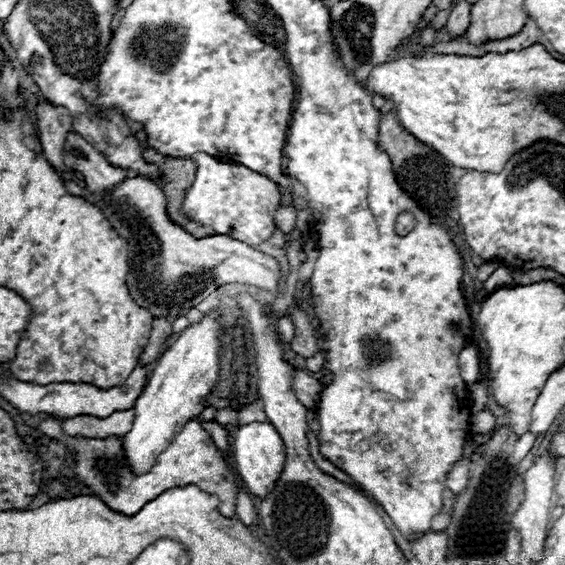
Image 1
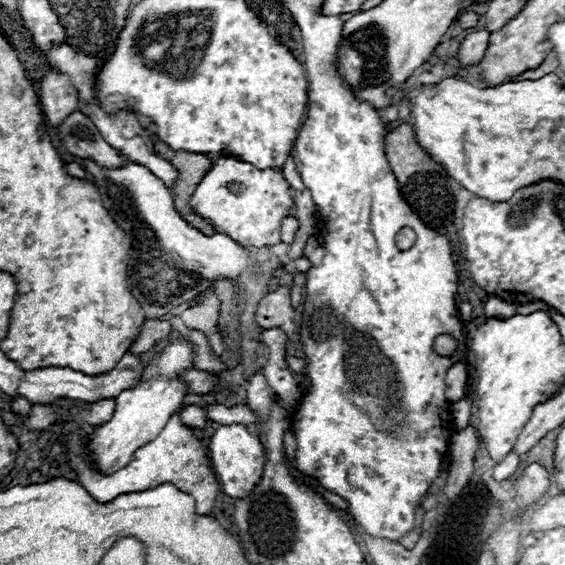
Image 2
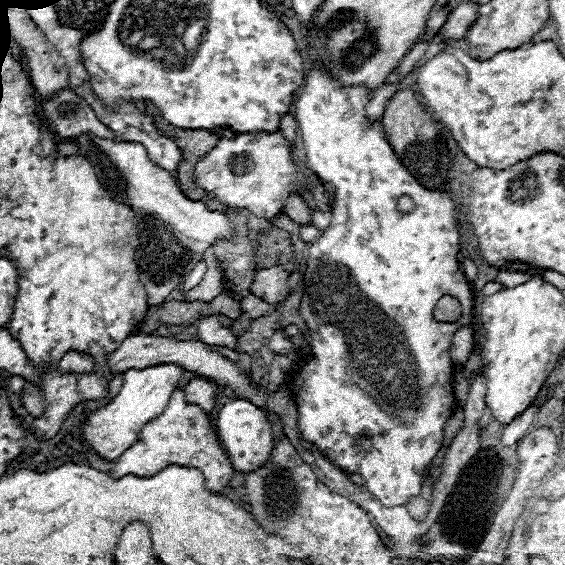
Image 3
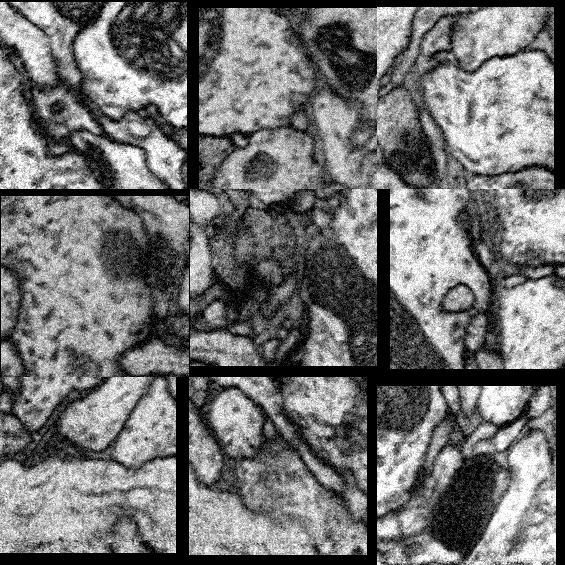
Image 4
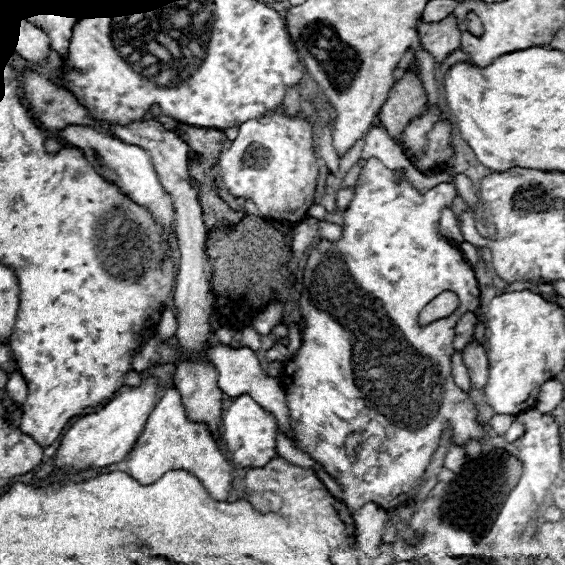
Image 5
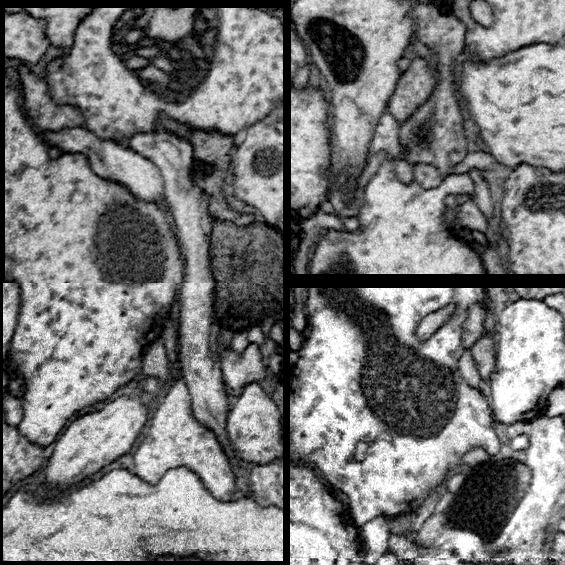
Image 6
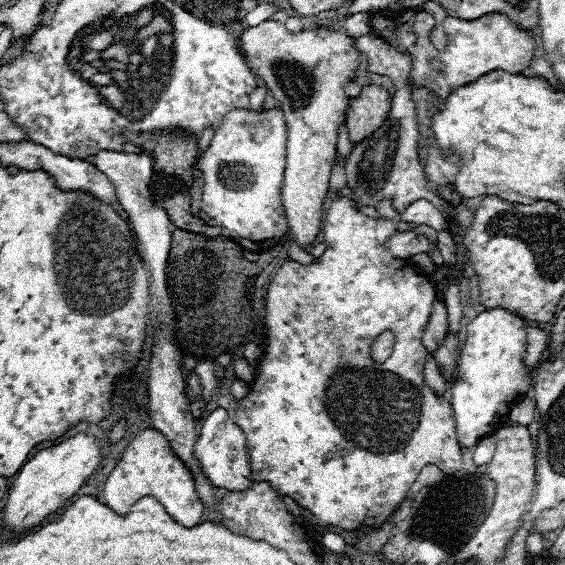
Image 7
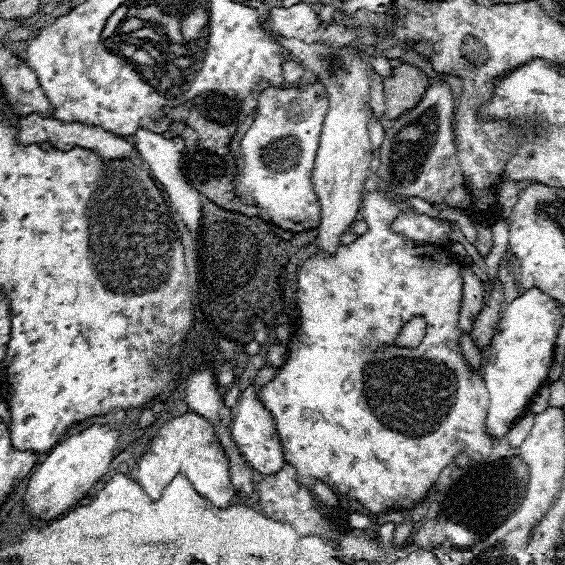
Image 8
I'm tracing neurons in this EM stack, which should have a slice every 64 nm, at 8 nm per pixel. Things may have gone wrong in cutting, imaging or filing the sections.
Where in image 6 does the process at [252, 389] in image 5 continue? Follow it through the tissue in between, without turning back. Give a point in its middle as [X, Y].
[238, 371]

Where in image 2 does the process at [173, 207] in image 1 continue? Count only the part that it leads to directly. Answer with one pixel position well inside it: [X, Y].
[191, 168]

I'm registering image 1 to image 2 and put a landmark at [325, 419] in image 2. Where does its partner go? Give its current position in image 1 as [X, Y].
[344, 408]

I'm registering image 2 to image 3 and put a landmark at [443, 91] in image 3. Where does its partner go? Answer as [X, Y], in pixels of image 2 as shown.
[447, 122]

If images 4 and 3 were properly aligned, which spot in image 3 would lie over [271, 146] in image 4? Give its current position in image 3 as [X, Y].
[260, 139]

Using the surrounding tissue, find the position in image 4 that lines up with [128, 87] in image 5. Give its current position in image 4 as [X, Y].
[127, 89]

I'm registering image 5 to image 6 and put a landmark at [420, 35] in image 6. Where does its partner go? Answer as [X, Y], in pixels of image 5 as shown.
[412, 44]

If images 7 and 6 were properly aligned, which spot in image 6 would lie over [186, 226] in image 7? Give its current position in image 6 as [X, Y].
[225, 212]

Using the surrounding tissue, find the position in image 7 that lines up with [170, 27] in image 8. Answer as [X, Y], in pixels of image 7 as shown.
[133, 49]

